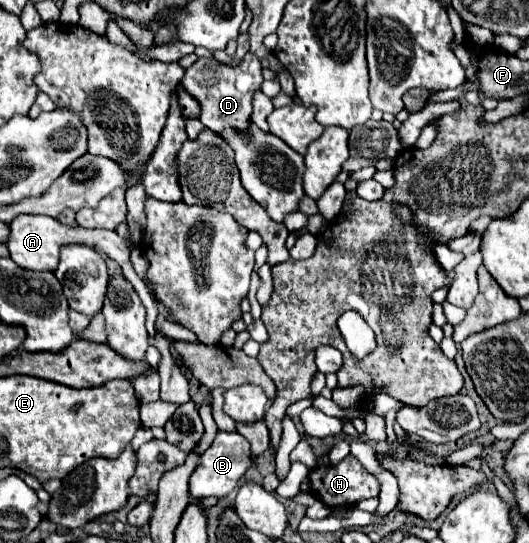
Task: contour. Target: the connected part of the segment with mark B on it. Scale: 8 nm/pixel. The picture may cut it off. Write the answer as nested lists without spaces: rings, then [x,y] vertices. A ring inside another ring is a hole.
[[[218,430],[216,440],[212,446],[202,454],[196,470],[190,476],[190,494],[196,498],[206,498],[206,496],[228,496],[240,482],[240,478],[246,474],[246,470],[252,466],[252,452],[250,452],[250,442],[236,434],[236,432],[222,432]]]

